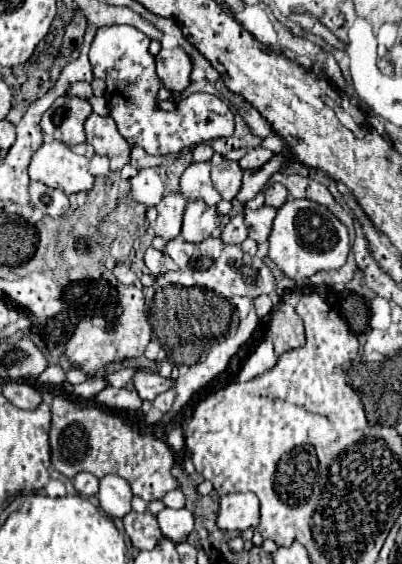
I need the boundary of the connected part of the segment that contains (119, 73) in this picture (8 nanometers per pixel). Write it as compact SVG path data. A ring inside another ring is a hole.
M105 26L97 30L97 36L89 50L89 62L95 78L107 84L105 98L109 104L109 114L115 120L121 136L143 148L147 154L165 156L171 152L181 152L187 146L209 142L213 138L233 134L233 112L231 108L213 94L191 94L179 102L175 112L159 110L157 92L161 90L161 80L155 70L155 56L149 52L149 38L133 26Z

